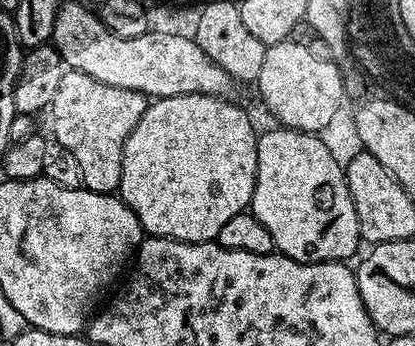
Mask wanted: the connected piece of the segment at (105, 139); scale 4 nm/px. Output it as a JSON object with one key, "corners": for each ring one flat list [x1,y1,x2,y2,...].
{"corners":[[67,70,63,74,63,82,59,86,59,94,55,94,51,105,53,112,53,132,57,140,73,155,77,168,81,171,80,183,92,192,116,193,121,186,123,174,123,146,135,130,139,118,143,118,147,107,147,97,135,90,123,90,123,86,107,86,107,82,99,82,82,72]]}

